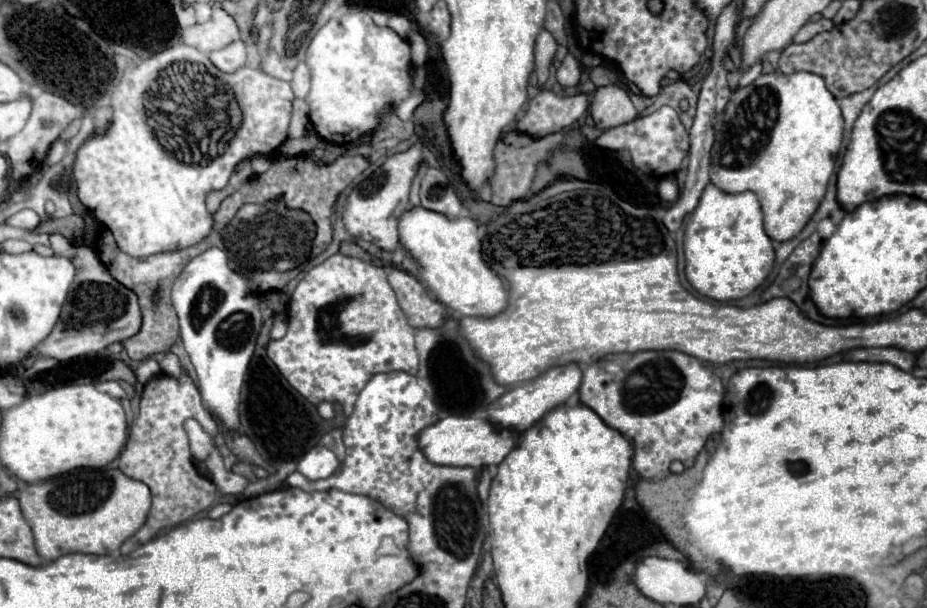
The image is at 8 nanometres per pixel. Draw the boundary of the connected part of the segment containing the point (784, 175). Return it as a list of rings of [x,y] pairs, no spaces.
[[[780,72],[762,74],[750,86],[736,88],[722,112],[722,124],[716,130],[716,142],[712,146],[710,180],[722,192],[756,192],[764,214],[766,234],[774,242],[788,242],[802,232],[824,198],[842,146],[842,130],[844,118],[836,98],[828,92],[820,76],[810,72],[794,72],[790,76]]]

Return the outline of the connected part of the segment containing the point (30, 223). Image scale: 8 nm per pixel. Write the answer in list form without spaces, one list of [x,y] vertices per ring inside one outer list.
[[[20,210],[20,212],[12,214],[10,218],[6,218],[6,220],[4,220],[4,224],[34,230],[34,228],[40,224],[40,216],[36,216],[36,212],[32,212],[32,210]]]

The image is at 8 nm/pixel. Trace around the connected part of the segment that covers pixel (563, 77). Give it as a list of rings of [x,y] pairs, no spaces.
[[[572,52],[566,54],[566,58],[562,60],[562,66],[556,70],[556,80],[562,86],[576,86],[580,80],[580,64],[576,60],[576,56]]]

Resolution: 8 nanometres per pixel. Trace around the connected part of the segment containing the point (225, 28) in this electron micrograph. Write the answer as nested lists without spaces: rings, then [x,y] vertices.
[[[214,6],[208,22],[194,24],[182,32],[182,42],[198,48],[204,54],[220,50],[236,40],[240,40],[240,28],[236,20],[220,6]]]

